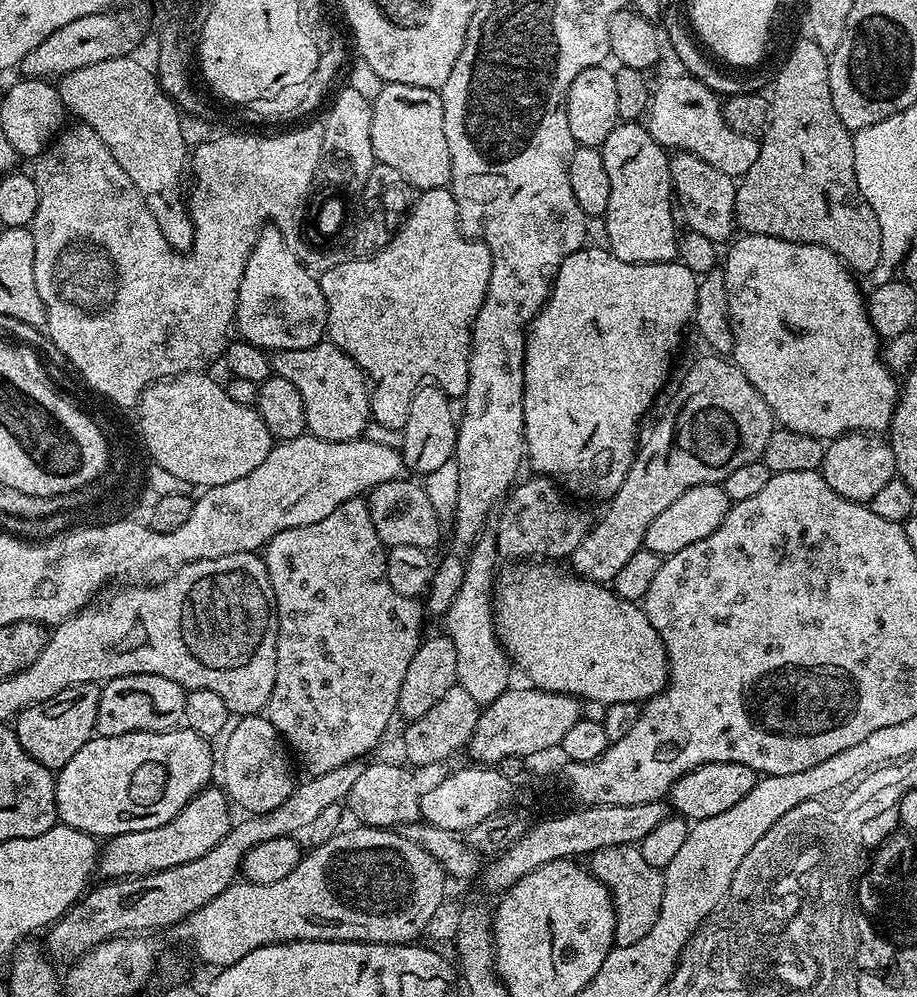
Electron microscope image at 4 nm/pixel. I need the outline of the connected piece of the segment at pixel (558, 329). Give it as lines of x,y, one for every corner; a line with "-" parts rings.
581,250
570,254
570,258
562,262
552,282
552,291
544,301
543,308
536,313
536,317
529,324
524,338
524,446
526,460
529,465
532,463
533,473
556,481
557,485
563,486
569,493
570,491
585,492
586,495
604,502
619,490
631,468
632,461
636,457
638,437
641,435
640,423
643,422
648,407
655,402
656,395
663,390
664,383
668,380
668,371
672,368
672,355
680,344
680,331
687,324
689,327
690,321
696,315
698,276
676,260
653,264
631,264
622,262
622,258
618,258
610,250
588,251

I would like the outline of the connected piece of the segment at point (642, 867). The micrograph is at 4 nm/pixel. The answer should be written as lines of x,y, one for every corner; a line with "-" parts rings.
635,844
606,846
606,850
598,850
587,857
586,867
604,883
612,899
616,911
615,947
634,946
634,942
646,938
646,934
650,934
651,928
654,927
654,922
658,922
662,910
663,871
650,866
650,862
642,858
639,847

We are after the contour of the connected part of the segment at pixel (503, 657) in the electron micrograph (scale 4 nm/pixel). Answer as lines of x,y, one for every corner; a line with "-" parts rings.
476,546
471,549
464,563
462,586
458,586
458,594
450,604
450,610
444,613
443,631
454,642
454,651
458,654
458,674
456,682
459,688
466,690
470,698
481,706
487,706
505,692
510,686
508,675
514,672
514,665
507,652
496,639
494,623
494,577
497,575
495,551

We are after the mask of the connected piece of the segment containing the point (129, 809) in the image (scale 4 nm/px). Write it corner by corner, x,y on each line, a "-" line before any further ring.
177,726
168,732
131,732
117,736
93,735
92,739
87,740
82,746
82,750
78,750
78,754
74,754
74,758
70,758
70,762
66,762
66,766
62,766
55,773
56,814
59,823
69,824
72,828
77,828
97,838
111,838
138,830
154,830
154,826
166,826
166,822
170,822
170,818
174,818
178,814
178,810
182,810
186,806
186,802
190,802
190,798
198,795
203,788
209,787
211,780
208,779
212,776
212,748
208,744
211,743
205,737
198,735
197,732
191,732
186,726

